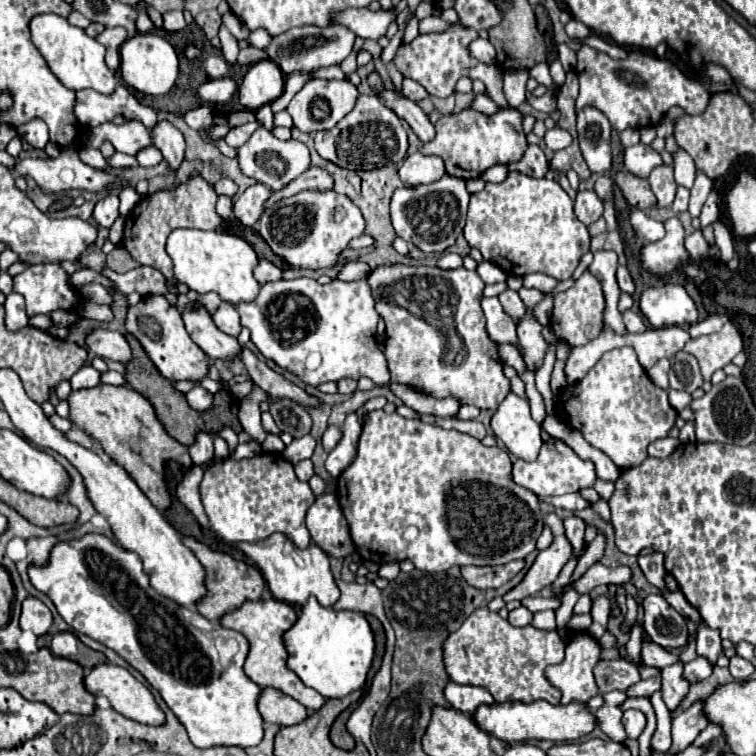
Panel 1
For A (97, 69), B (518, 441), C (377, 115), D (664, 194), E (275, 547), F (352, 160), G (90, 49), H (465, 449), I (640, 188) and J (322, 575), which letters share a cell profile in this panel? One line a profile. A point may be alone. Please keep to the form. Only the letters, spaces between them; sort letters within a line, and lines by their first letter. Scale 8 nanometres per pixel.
A G
B
C F
D
E J
H
I

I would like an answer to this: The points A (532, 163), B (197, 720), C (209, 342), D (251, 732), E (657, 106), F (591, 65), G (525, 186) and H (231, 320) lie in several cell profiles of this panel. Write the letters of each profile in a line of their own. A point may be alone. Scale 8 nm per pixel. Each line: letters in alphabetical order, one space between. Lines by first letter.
A
B D
C
E F
G
H

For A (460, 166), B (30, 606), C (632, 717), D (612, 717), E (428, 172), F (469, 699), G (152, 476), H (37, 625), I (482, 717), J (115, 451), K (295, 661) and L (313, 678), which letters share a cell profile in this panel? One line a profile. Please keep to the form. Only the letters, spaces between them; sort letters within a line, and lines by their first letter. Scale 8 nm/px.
A
B H
C
D
E
F
G J
I
K L

